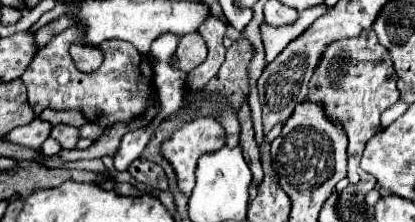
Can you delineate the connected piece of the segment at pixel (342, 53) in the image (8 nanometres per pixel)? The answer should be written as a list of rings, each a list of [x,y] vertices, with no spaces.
[[[363,31],[361,35],[353,39],[341,39],[331,43],[309,81],[307,99],[325,103],[325,109],[329,111],[329,115],[333,115],[333,119],[343,125],[349,137],[347,179],[351,185],[359,183],[357,167],[359,167],[359,159],[363,155],[365,143],[375,133],[381,131],[381,125],[379,125],[381,113],[387,107],[391,107],[399,97],[395,83],[397,83],[397,75],[391,63],[391,55],[379,43],[373,31]]]

